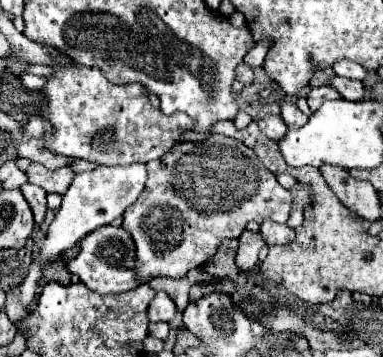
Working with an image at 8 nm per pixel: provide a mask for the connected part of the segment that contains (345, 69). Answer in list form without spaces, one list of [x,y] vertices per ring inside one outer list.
[[[348,59],[334,63],[332,69],[334,69],[336,75],[346,77],[346,79],[358,79],[358,81],[362,81],[366,77],[366,69],[362,65],[358,65],[358,63],[354,63],[354,61],[348,61]]]

